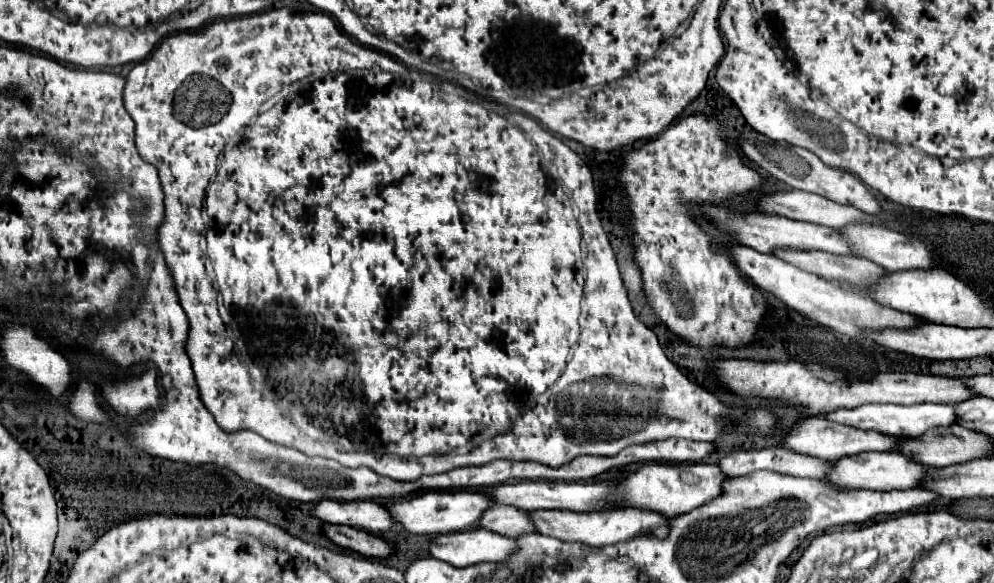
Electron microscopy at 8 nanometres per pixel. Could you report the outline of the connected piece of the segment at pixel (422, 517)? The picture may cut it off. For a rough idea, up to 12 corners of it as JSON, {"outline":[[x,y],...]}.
{"outline":[[468,490],[386,504],[412,534],[472,528],[494,500]]}

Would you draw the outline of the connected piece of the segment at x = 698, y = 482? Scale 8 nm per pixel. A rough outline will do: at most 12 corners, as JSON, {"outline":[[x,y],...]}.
{"outline":[[646,464],[620,484],[624,506],[686,514],[722,494],[716,464]]}

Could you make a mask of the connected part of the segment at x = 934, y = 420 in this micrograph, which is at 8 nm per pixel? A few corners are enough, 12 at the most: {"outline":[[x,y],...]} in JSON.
{"outline":[[864,404],[828,420],[896,436],[956,424],[952,404]]}

